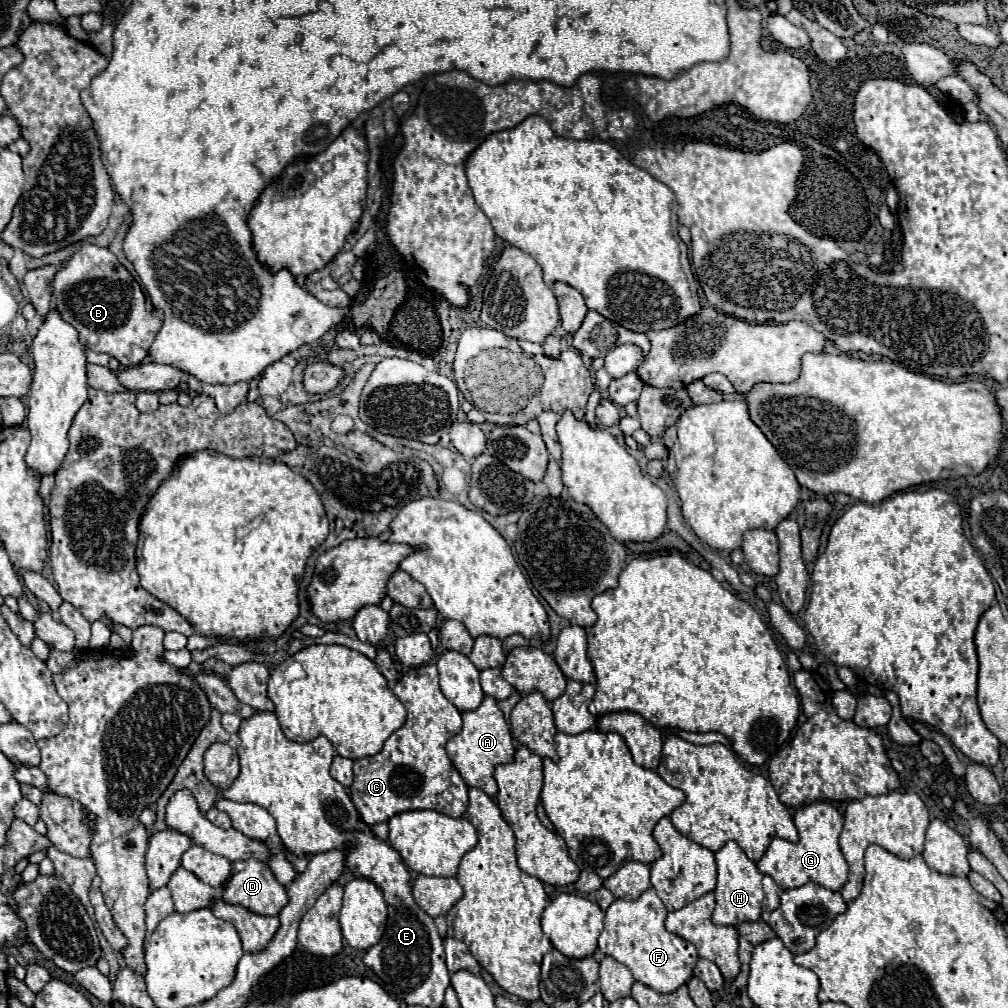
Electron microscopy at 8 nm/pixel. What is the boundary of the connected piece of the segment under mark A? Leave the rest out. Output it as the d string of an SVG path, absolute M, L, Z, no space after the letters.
M488 696L484 698L484 702L480 704L478 710L462 712L462 720L464 720L464 726L454 738L448 740L446 752L470 788L478 788L478 790L486 792L490 798L494 798L498 794L498 784L494 780L494 768L498 764L512 762L514 752L516 752L516 748L512 744L510 728L504 720L504 714L498 708L496 700L488 698Z

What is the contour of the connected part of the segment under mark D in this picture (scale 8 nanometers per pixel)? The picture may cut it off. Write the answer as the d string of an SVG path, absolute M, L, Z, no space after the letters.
M252 858L234 862L222 900L238 904L254 914L278 916L288 904L288 894L286 888L274 878L268 864Z

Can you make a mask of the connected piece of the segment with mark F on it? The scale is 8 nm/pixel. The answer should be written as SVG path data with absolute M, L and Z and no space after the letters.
M654 888L646 890L638 900L618 898L605 911L604 929L598 938L598 949L604 955L628 966L636 982L642 982L660 994L670 994L686 984L698 962L694 944L664 928L666 914L666 906Z

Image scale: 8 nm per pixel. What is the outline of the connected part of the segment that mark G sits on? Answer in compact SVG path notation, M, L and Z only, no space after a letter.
M812 802L796 810L794 824L800 832L800 840L792 844L788 840L774 838L762 860L756 862L758 870L768 874L782 890L800 888L806 882L814 882L828 890L840 890L848 880L848 864L838 846L838 836L844 826L842 814L830 802Z

